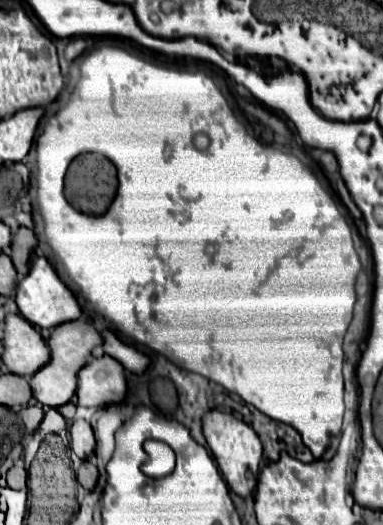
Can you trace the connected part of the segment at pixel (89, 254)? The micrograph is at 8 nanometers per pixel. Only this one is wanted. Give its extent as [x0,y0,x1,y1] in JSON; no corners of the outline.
[37,47,361,459]

